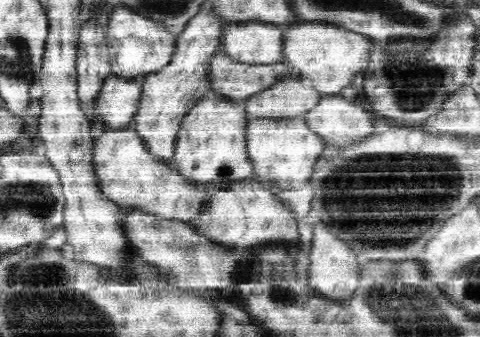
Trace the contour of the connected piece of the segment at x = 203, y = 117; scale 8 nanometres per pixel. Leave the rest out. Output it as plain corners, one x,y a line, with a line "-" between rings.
209,88
185,111
179,123
172,161
176,168
214,190
226,187
232,180
254,176
254,164
248,153
246,100
233,100

